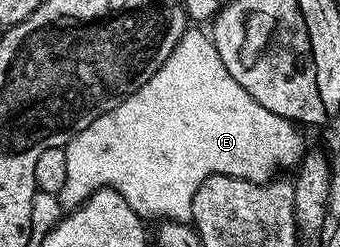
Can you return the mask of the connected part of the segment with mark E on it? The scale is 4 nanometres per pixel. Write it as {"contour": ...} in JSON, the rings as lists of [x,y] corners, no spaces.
{"contour":[[[187,28],[185,35],[176,43],[172,55],[147,83],[126,97],[112,112],[94,120],[69,141],[74,149],[86,149],[82,157],[94,157],[86,161],[86,169],[78,172],[92,173],[142,173],[142,217],[192,222],[192,199],[204,183],[204,179],[215,173],[225,177],[239,177],[245,181],[268,181],[275,176],[277,169],[293,170],[302,160],[303,130],[295,122],[260,107],[232,75],[220,59],[213,40],[201,33],[201,28]]]}

